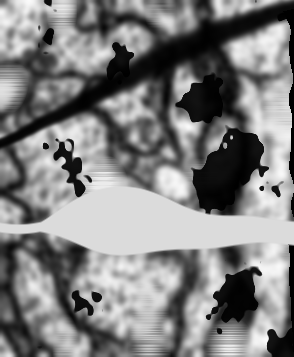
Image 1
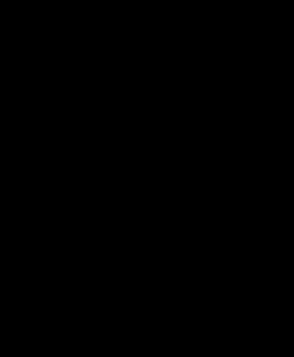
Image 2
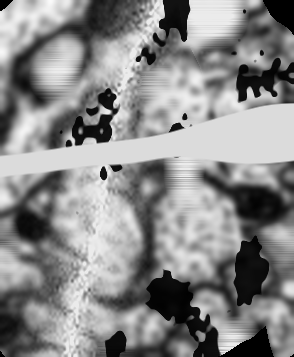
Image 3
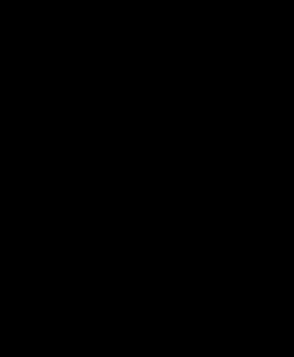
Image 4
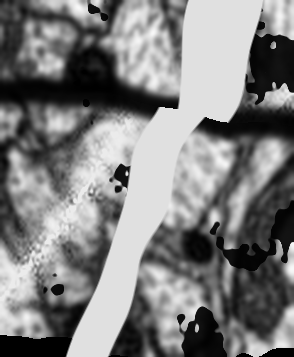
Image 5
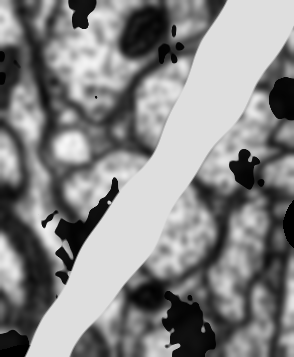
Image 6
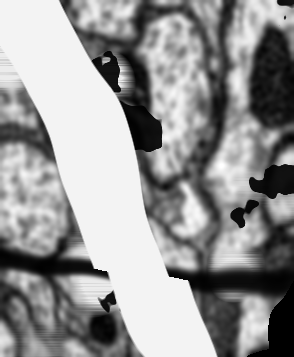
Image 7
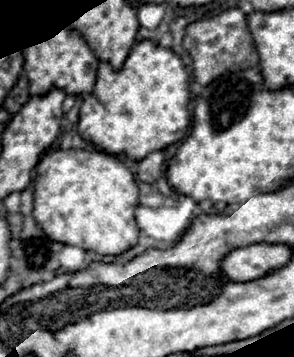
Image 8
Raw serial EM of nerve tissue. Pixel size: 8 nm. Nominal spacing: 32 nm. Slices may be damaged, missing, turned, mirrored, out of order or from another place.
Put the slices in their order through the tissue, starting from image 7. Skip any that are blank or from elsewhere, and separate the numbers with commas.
7, 8, 5, 1, 6, 3

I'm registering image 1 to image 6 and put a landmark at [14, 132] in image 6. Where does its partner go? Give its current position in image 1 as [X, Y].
[201, 135]

